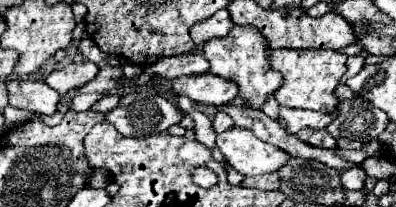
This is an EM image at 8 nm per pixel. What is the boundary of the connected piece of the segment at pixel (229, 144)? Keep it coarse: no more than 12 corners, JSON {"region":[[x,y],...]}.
{"region":[[244,128],[218,134],[216,146],[244,176],[272,174],[286,152]]}

